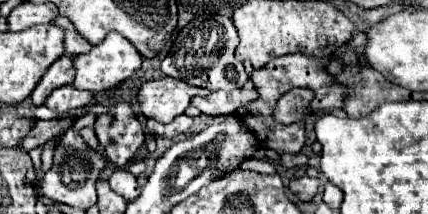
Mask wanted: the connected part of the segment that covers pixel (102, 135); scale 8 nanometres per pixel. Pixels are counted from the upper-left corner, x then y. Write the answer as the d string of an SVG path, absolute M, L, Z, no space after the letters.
M118 103L100 115L94 123L94 131L108 161L116 167L126 167L144 143L142 125L128 103Z

